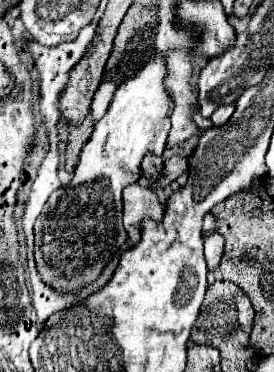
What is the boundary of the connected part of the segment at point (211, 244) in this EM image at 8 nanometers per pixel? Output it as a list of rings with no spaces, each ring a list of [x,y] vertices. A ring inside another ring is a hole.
[[[213,233],[205,239],[205,259],[207,267],[215,269],[219,265],[219,259],[223,255],[223,237],[219,233]]]

